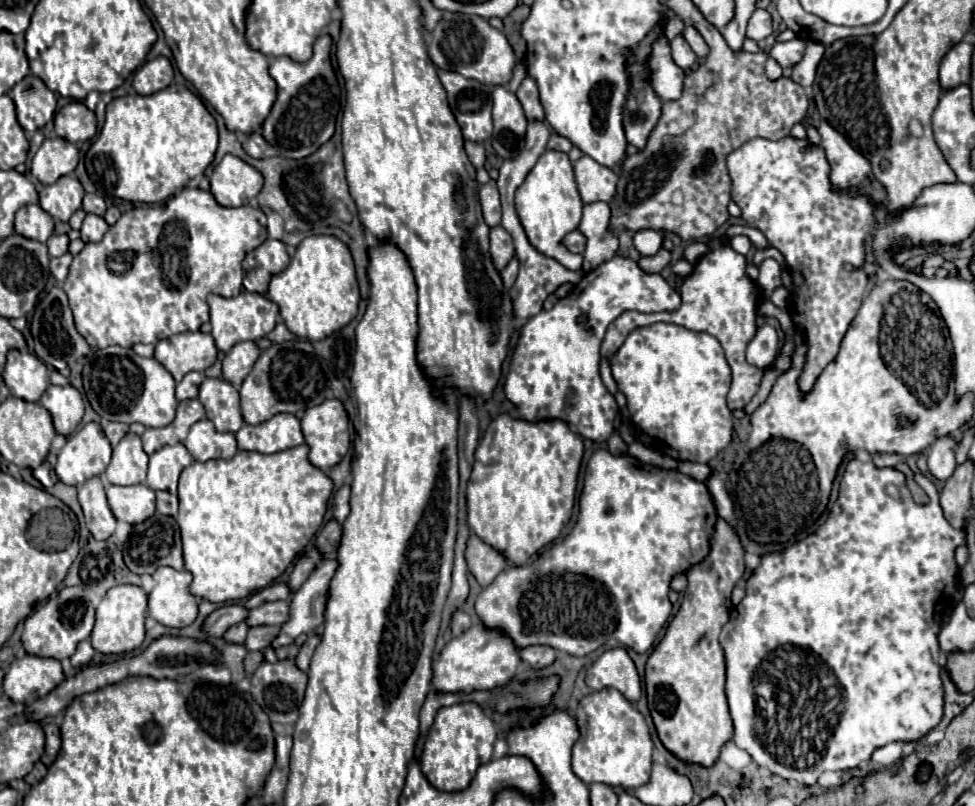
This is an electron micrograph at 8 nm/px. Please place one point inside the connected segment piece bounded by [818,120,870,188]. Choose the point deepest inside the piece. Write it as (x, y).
(847, 166)

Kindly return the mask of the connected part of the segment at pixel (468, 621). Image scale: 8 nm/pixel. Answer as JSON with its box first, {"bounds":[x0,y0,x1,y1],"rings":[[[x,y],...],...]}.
{"bounds":[452,610,472,636],"rings":[[[456,610],[452,616],[452,634],[460,636],[462,632],[466,632],[472,626],[472,618],[468,614],[464,614],[462,610]]]}

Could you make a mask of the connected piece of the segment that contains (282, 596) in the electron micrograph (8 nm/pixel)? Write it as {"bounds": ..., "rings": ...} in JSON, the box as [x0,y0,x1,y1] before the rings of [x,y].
{"bounds":[246,582,294,608],"rings":[[[276,582],[268,588],[262,588],[262,592],[256,592],[254,596],[250,596],[246,600],[246,608],[258,608],[270,600],[290,600],[292,596],[294,596],[294,590],[290,588],[288,582]]]}

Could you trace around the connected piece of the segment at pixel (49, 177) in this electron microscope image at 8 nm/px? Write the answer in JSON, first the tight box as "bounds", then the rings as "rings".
{"bounds":[30,138,78,184],"rings":[[[48,138],[32,158],[30,174],[42,184],[54,184],[78,166],[78,148],[62,138]]]}

